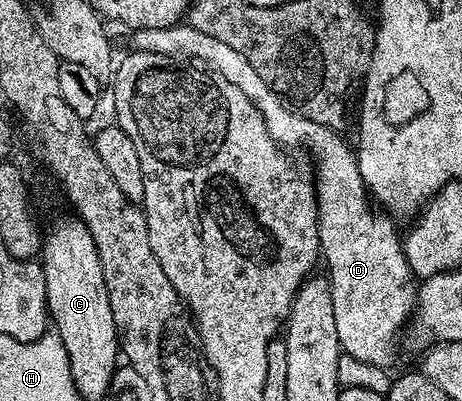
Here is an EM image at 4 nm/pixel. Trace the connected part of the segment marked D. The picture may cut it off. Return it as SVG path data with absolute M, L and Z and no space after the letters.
M188 23L170 25L169 27L145 27L131 29L130 48L137 53L152 53L165 55L172 59L182 58L182 53L193 57L194 62L205 66L214 76L222 77L233 83L257 107L259 114L265 119L266 129L270 137L281 147L287 145L307 145L309 152L315 156L315 169L319 174L313 177L315 198L319 200L319 251L322 260L327 261L326 276L331 282L331 298L333 299L333 319L337 323L337 339L340 350L347 353L355 361L364 361L367 365L387 365L395 357L395 340L399 332L404 332L409 318L415 312L417 300L417 278L412 273L407 256L403 253L403 243L400 234L395 234L396 222L386 212L380 211L373 204L367 191L367 185L361 179L359 158L356 152L339 138L340 134L323 124L313 123L286 105L283 99L276 95L261 75L257 74L249 64L245 55L238 54L233 47L226 46L221 39L206 35Z

